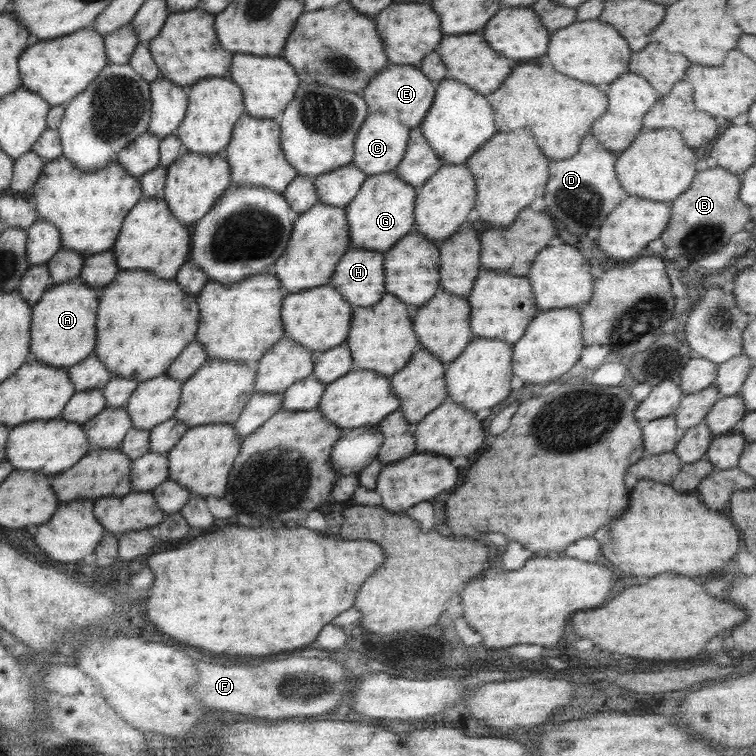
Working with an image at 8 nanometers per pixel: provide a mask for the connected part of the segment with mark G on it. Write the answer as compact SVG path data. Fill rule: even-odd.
M393 172L366 177L356 197L345 208L352 249L384 253L415 226L414 202L418 188L404 182Z

